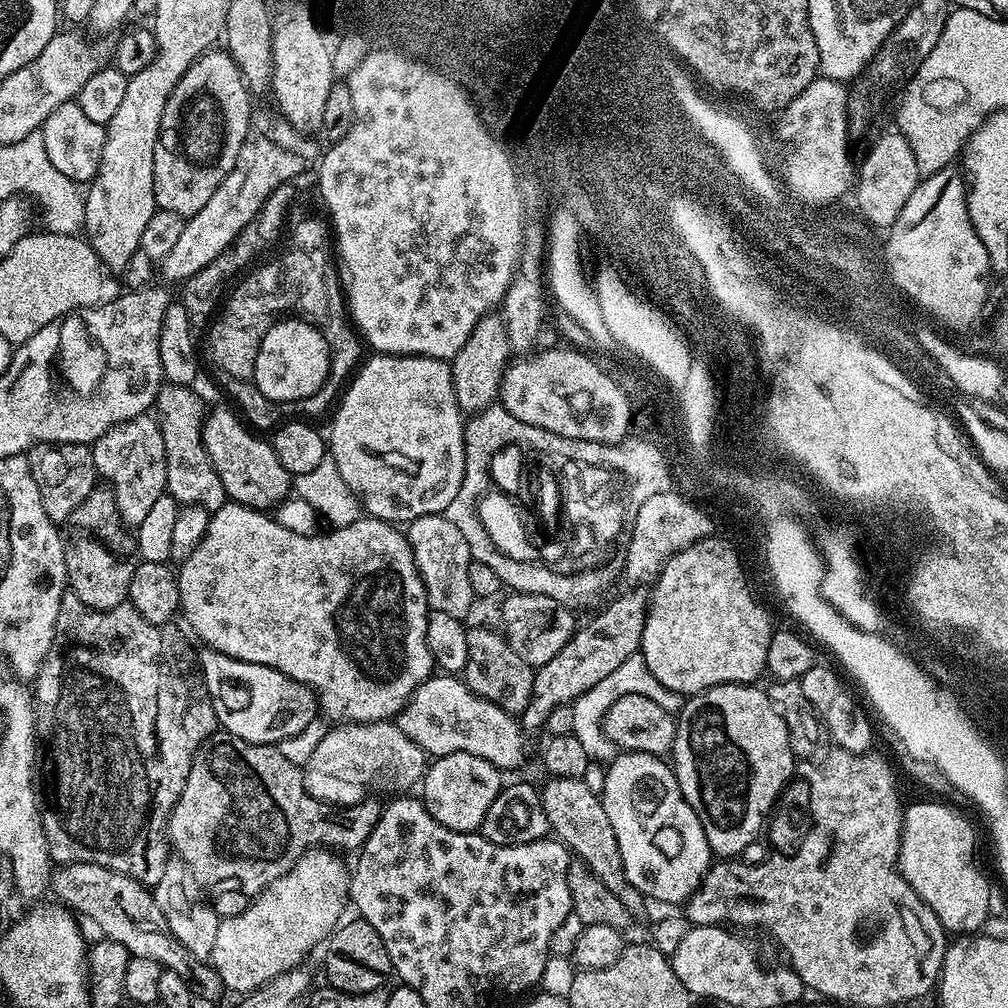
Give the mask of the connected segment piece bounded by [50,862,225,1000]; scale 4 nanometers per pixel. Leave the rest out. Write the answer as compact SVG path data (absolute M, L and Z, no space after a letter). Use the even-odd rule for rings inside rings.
M90 862L61 864L52 869L50 892L60 899L57 901L61 905L69 906L77 913L85 912L104 931L101 933L107 939L122 942L129 956L154 960L160 964L161 969L182 974L182 978L186 978L186 982L192 985L197 997L205 996L208 1000L216 1000L220 992L225 991L224 983L211 963L190 954L190 950L177 942L168 928L155 895L134 878Z

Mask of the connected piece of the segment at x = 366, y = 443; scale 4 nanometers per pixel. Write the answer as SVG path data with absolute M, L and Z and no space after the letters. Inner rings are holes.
M372 354L359 365L358 371L351 377L352 385L348 393L339 401L340 409L332 420L332 433L327 433L326 440L330 445L330 459L338 466L338 474L342 474L342 482L350 486L350 490L360 500L361 509L369 517L389 522L407 522L414 518L422 518L426 514L443 513L459 487L463 485L464 474L464 426L465 417L462 415L454 386L452 385L452 369L443 360L435 360L429 356L394 356L391 354Z

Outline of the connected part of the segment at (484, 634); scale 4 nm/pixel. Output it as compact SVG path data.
M468 628L466 638L468 661L462 673L462 679L475 696L494 702L502 710L513 714L523 714L526 706L532 702L532 678L534 668L518 658L508 645L504 634L492 628Z

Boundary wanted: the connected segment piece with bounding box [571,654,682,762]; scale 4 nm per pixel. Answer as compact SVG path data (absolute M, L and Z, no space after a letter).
M637 654L626 658L626 662L622 662L622 666L618 666L612 673L606 674L606 678L602 678L602 682L598 682L596 686L581 694L571 703L574 712L572 735L578 738L578 742L582 742L586 754L593 761L603 761L604 751L610 748L610 743L604 733L604 715L610 710L612 703L626 694L640 694L645 698L650 698L651 701L658 702L663 710L673 714L679 713L682 707L680 693L671 692L666 686L662 686L662 682L658 682L658 678L654 678L654 674L646 666L643 656Z

